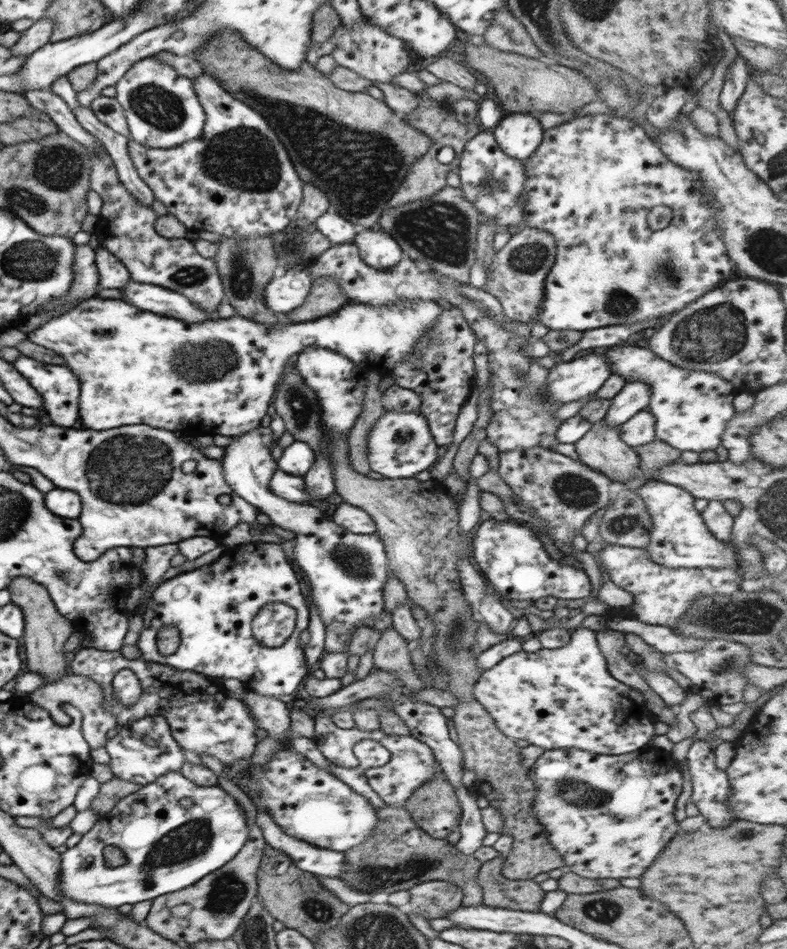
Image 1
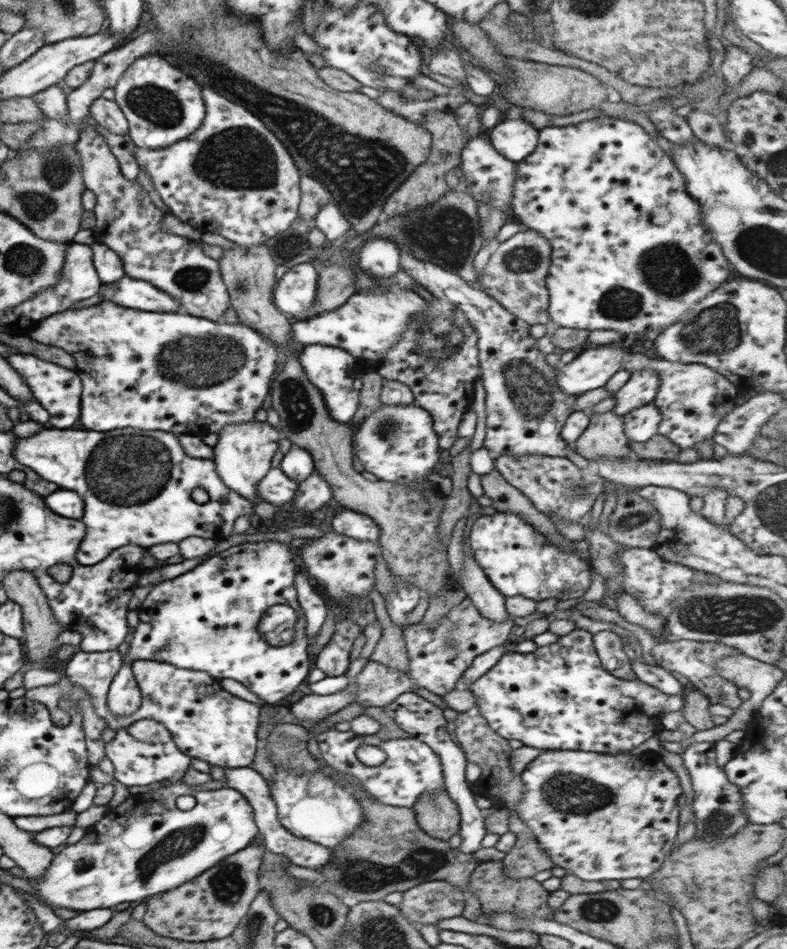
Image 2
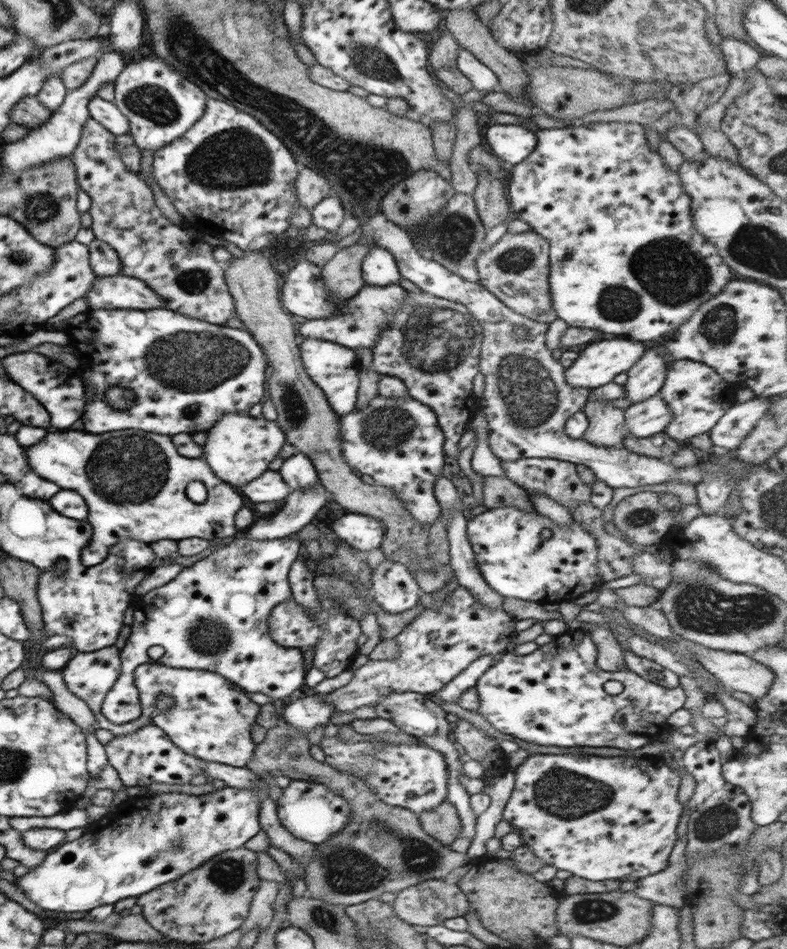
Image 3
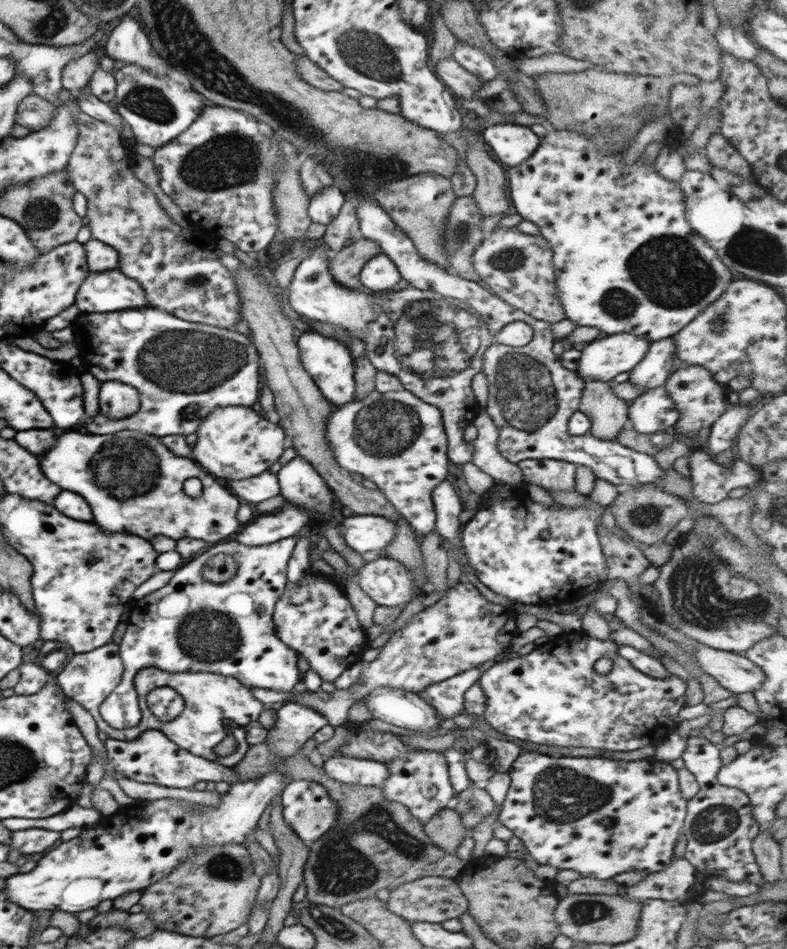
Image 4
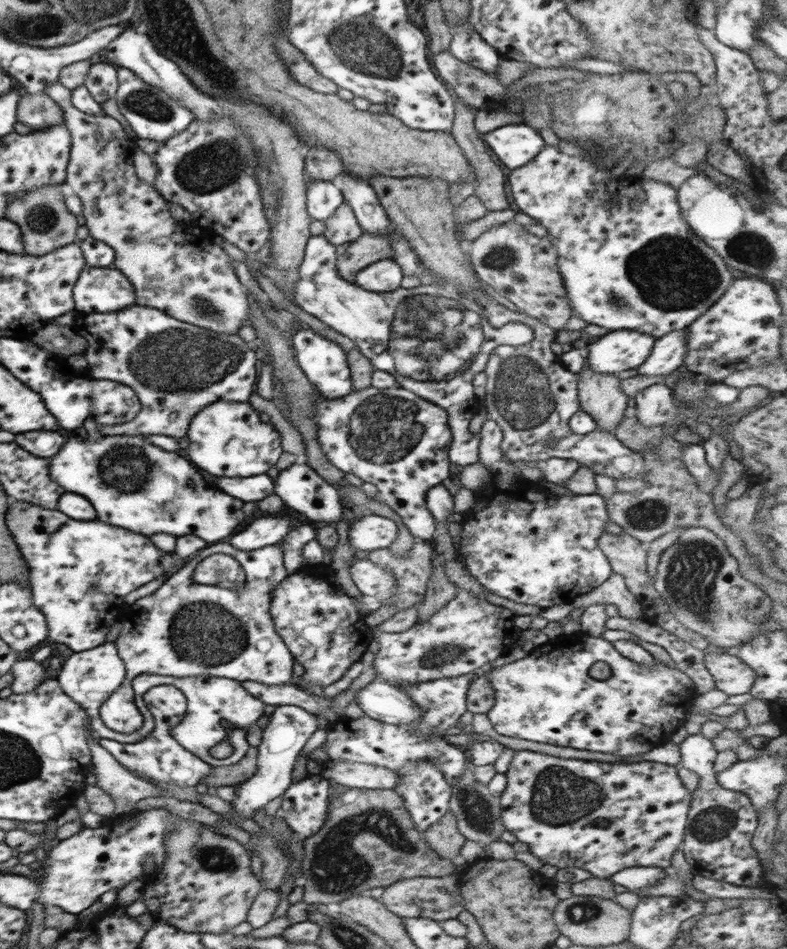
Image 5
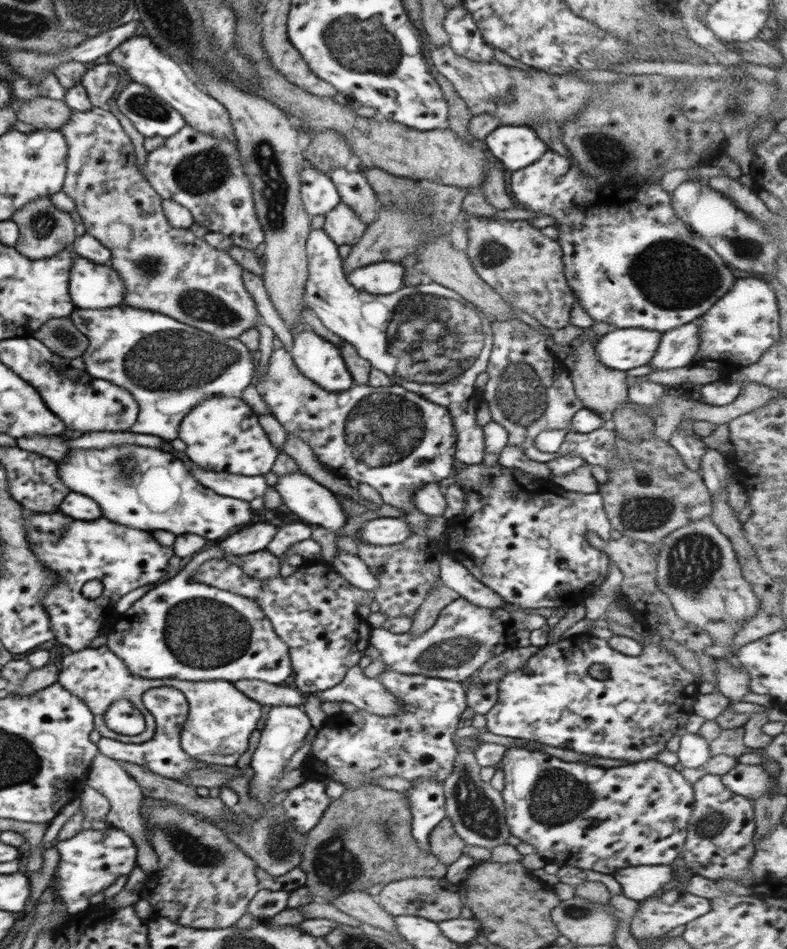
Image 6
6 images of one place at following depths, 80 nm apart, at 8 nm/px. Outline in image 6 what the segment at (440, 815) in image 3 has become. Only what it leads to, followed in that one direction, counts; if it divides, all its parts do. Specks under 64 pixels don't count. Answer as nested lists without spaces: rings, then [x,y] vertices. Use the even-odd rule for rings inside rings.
[[[446,817],[430,833],[428,846],[430,846],[430,853],[437,858],[439,865],[448,864],[449,866],[464,854],[468,845],[458,836],[452,821]]]

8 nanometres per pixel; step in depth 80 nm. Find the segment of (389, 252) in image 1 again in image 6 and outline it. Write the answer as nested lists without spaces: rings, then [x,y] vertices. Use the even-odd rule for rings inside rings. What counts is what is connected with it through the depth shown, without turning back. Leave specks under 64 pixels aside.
[[[378,262],[356,268],[347,274],[347,280],[356,290],[370,294],[392,294],[403,284],[405,268],[398,262]]]

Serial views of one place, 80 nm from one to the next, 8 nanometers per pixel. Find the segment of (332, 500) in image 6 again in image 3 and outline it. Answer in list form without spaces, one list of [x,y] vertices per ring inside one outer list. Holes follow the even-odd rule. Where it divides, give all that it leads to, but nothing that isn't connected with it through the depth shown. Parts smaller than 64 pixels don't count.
[[[304,453],[290,455],[278,471],[292,491],[313,488],[320,483],[316,467]]]

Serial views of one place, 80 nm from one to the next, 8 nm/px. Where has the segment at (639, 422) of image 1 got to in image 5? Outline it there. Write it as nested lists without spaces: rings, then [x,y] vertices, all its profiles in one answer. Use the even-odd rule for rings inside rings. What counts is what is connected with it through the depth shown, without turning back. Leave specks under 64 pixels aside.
[[[669,383],[644,386],[635,394],[635,410],[630,412],[638,418],[640,424],[648,428],[672,422],[678,407],[674,405],[670,390]]]

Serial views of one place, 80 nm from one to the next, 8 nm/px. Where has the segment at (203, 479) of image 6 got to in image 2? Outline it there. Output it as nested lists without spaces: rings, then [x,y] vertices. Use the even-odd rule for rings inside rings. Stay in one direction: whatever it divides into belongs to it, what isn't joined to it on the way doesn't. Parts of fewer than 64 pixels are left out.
[[[272,467],[257,486],[257,494],[272,505],[283,505],[296,499],[297,486],[280,467]]]

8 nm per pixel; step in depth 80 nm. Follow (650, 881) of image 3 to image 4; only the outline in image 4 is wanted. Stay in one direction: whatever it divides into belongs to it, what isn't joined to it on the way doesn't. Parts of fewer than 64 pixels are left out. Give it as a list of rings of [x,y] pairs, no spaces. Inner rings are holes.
[[[684,856],[673,857],[664,870],[650,872],[638,884],[627,887],[626,894],[632,899],[660,899],[686,903],[697,875],[697,870]]]

